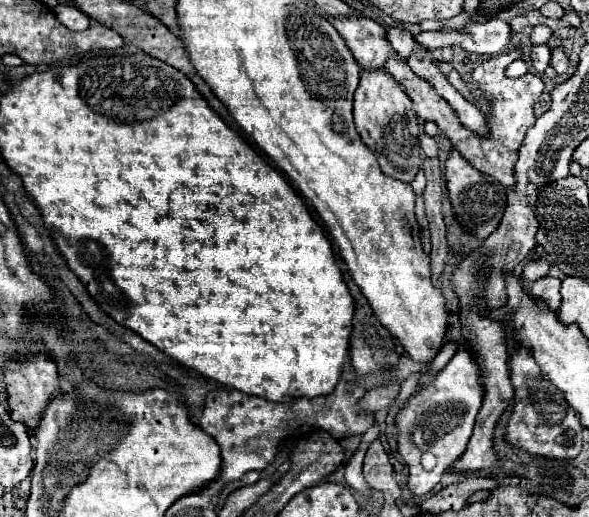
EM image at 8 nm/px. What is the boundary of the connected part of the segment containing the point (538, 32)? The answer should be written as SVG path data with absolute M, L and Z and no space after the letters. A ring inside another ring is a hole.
M544 23L536 25L532 29L532 35L530 35L530 39L532 39L534 45L544 45L544 43L548 43L550 37L552 37L552 29L548 25L544 25Z

